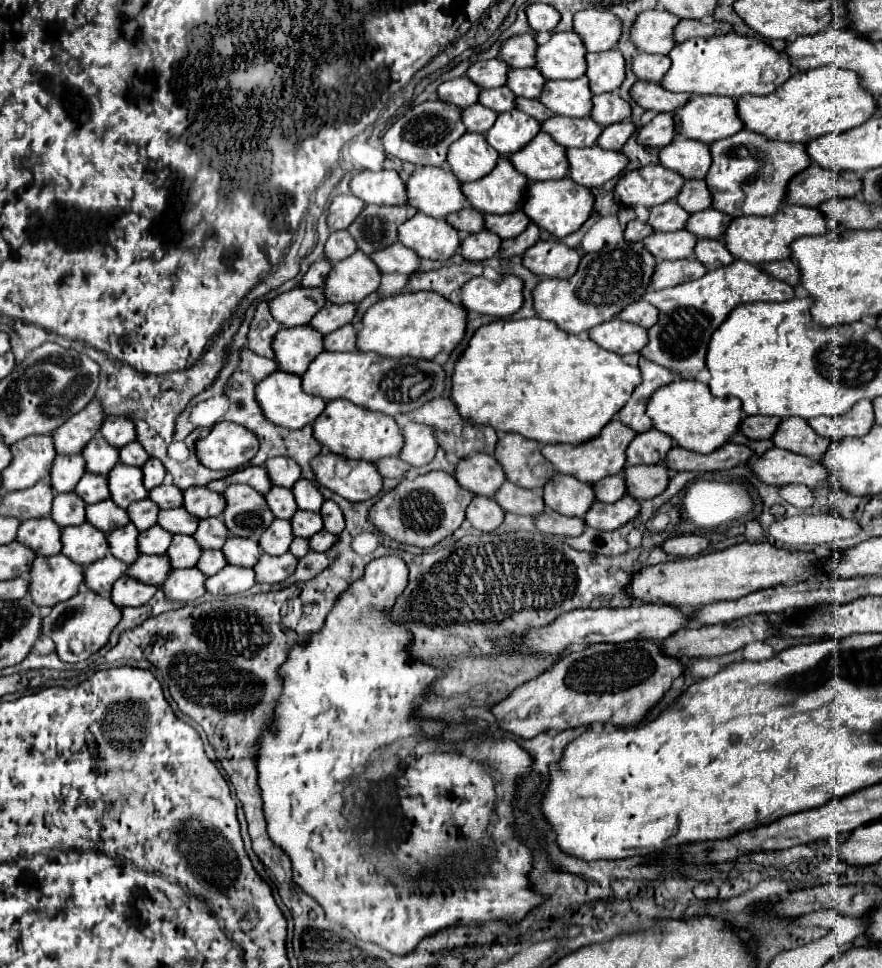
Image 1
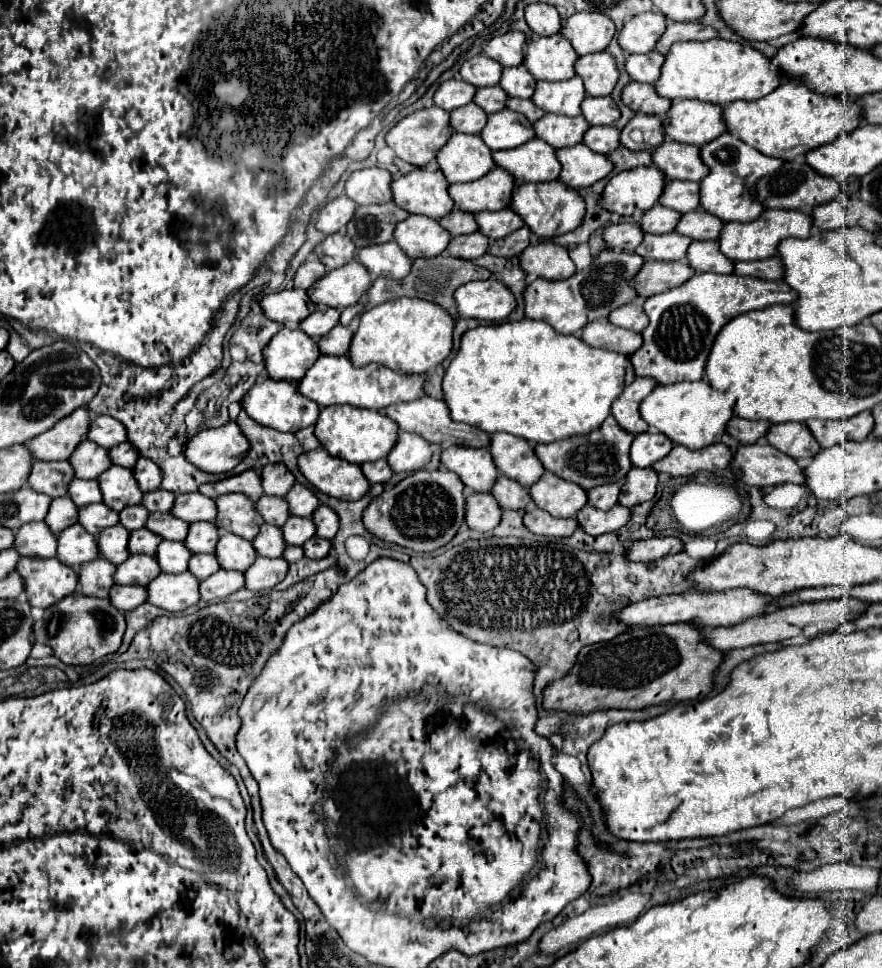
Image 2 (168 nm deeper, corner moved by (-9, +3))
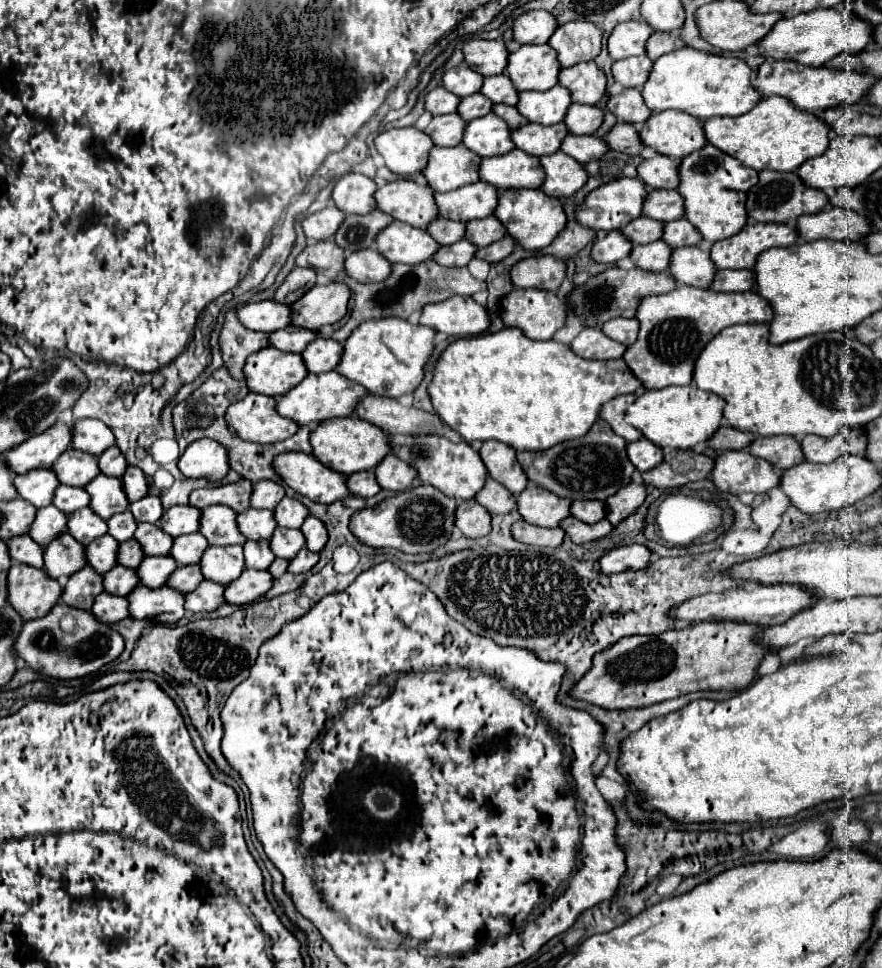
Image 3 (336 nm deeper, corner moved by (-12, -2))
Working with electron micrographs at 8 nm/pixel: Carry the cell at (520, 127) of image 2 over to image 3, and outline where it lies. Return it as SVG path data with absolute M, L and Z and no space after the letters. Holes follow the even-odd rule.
M490 113L468 123L462 143L480 157L494 157L500 153L510 153L514 149L510 133L512 131L508 129L508 123Z

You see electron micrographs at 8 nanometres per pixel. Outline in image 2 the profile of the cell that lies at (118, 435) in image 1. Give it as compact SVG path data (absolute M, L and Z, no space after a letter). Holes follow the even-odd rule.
M95 416L89 424L87 438L109 450L115 444L125 442L127 432L123 432L123 426L117 420L113 420L111 416Z

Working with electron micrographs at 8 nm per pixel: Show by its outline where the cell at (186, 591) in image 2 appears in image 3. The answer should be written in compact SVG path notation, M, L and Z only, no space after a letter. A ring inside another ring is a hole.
M138 585L128 597L130 617L154 619L160 623L178 623L184 617L184 593L170 589L168 585L158 589L146 589Z

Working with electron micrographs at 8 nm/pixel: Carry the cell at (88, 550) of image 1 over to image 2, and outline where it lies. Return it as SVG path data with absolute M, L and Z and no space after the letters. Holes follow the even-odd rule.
M79 524L65 528L59 534L57 558L69 568L79 568L83 562L91 562L99 558L99 548L95 548L95 536L83 532Z

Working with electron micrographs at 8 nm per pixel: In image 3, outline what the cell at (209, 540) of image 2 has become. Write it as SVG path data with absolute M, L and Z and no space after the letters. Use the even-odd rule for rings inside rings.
M196 531L196 533L190 533L190 535L182 535L178 539L174 539L174 545L172 545L172 551L170 555L176 559L178 565L192 565L192 563L198 563L200 557L202 557L202 551L206 551L208 545L206 545L206 539Z

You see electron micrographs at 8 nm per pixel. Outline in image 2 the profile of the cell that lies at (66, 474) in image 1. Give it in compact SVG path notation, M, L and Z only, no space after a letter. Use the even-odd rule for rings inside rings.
M35 462L27 478L29 488L47 494L49 498L67 496L67 484L73 480L71 464L65 462Z

